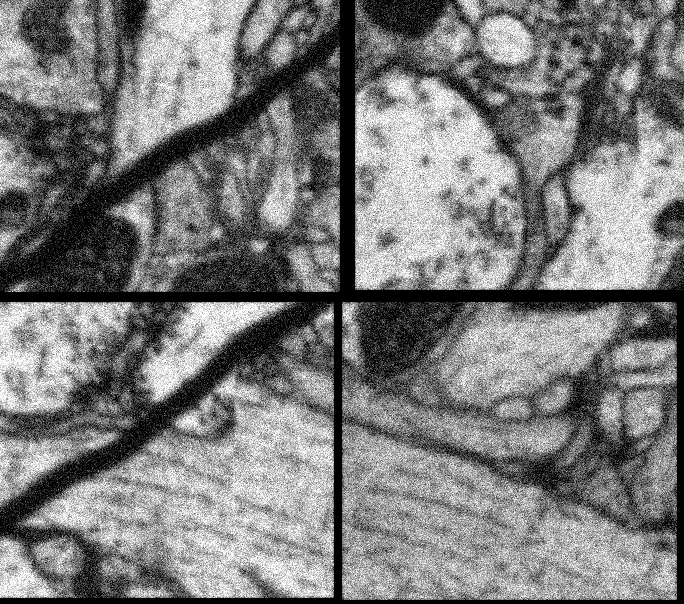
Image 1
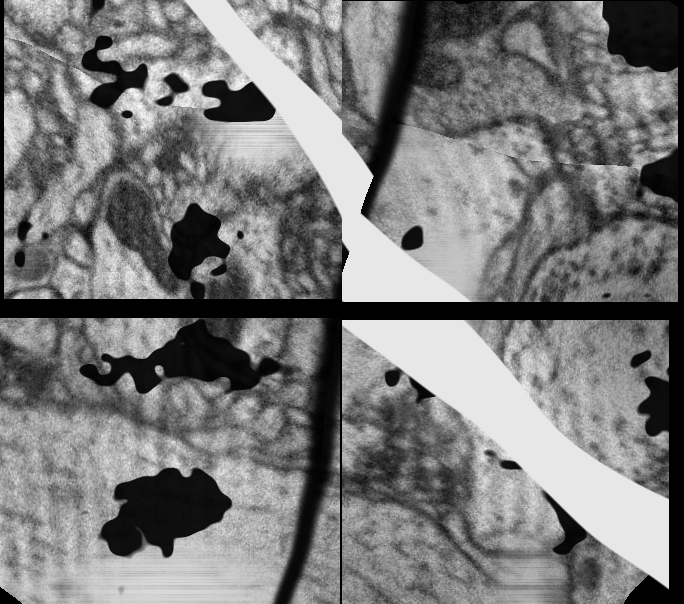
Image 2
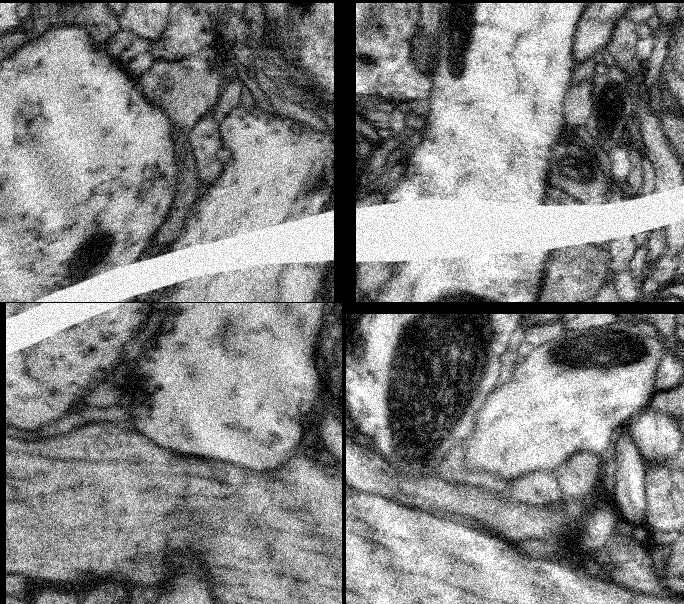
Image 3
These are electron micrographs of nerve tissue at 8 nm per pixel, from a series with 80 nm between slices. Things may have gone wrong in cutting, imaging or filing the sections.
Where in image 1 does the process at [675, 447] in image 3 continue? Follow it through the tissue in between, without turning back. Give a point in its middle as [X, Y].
[641, 354]

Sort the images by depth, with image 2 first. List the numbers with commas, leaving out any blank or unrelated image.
2, 1, 3

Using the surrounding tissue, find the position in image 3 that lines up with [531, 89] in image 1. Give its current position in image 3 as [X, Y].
[168, 54]

